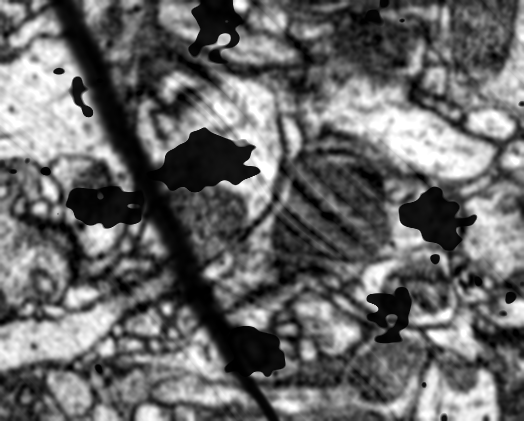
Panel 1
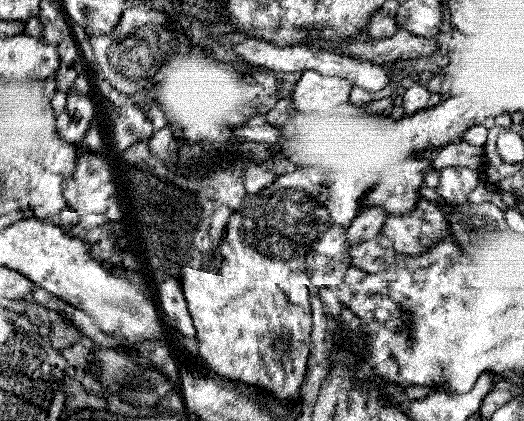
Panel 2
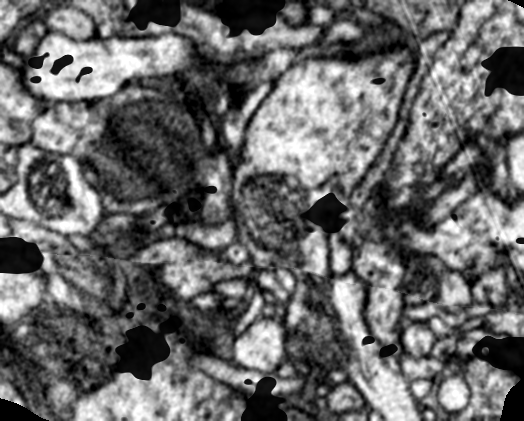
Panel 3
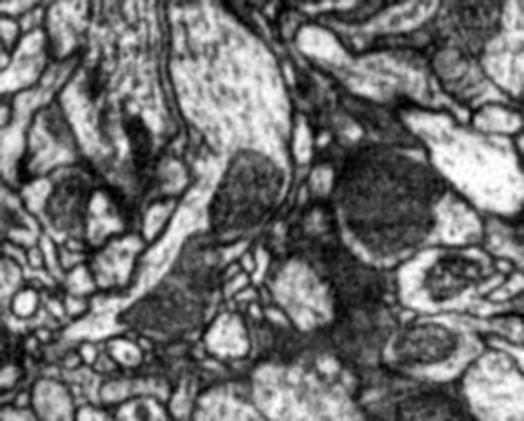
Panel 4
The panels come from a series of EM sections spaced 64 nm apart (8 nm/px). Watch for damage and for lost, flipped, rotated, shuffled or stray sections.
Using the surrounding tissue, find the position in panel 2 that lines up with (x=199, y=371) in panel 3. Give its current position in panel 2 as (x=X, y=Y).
(x=277, y=49)

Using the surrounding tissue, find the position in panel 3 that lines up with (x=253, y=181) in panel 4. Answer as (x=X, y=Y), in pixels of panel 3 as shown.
(x=273, y=195)

